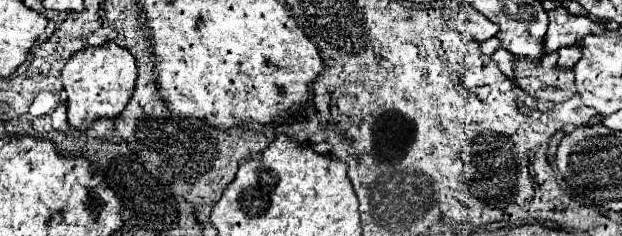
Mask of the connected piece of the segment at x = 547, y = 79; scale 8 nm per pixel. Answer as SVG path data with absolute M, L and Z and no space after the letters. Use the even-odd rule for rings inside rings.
M557 53L543 55L539 61L513 57L515 85L531 97L543 101L565 101L575 95L575 83L571 69L557 67ZM555 87L555 93L551 89Z

